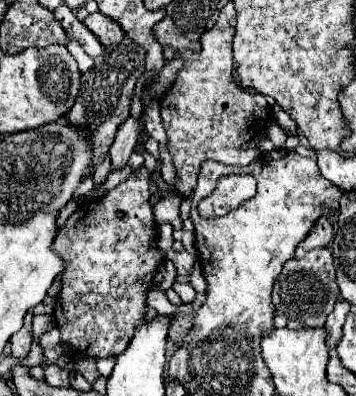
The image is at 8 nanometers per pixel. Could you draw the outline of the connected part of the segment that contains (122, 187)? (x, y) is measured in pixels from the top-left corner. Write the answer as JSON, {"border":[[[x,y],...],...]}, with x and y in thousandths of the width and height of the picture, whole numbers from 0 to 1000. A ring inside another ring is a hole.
{"border":[[[407,419],[374,429],[357,460],[334,465],[301,495],[256,510],[233,510],[183,561],[166,586],[166,641],[188,662],[171,702],[171,737],[154,768],[154,818],[171,833],[177,864],[194,864],[216,894],[301,904],[334,899],[368,864],[379,828],[407,818],[402,773],[413,768],[413,737],[441,727],[430,712],[447,672],[458,667],[458,636],[447,631],[447,601],[430,551],[430,520],[419,515],[419,429]],[[239,864],[239,884],[216,884],[216,869]]]}

